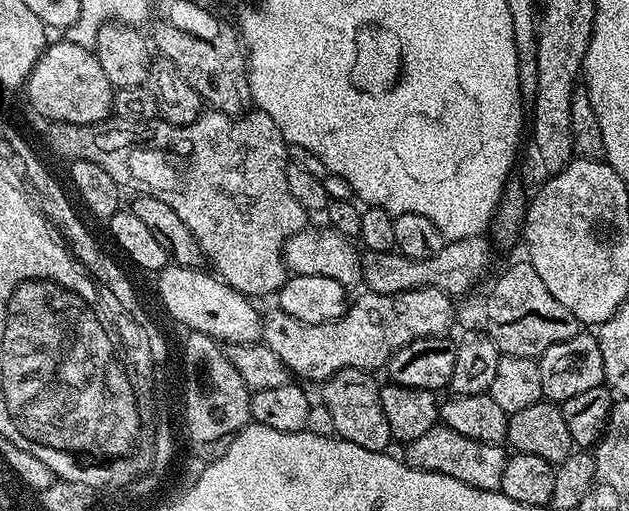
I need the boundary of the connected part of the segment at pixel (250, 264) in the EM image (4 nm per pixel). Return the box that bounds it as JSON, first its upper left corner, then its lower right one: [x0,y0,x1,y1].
[131,110,309,298]

